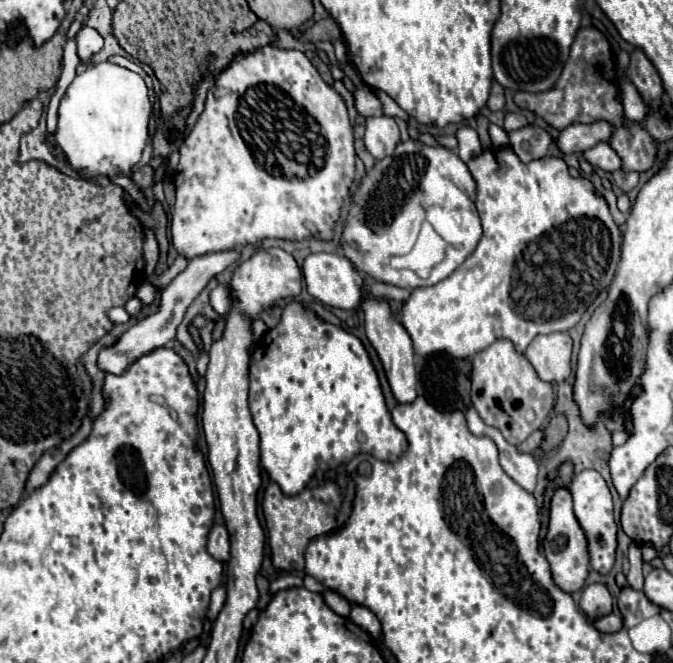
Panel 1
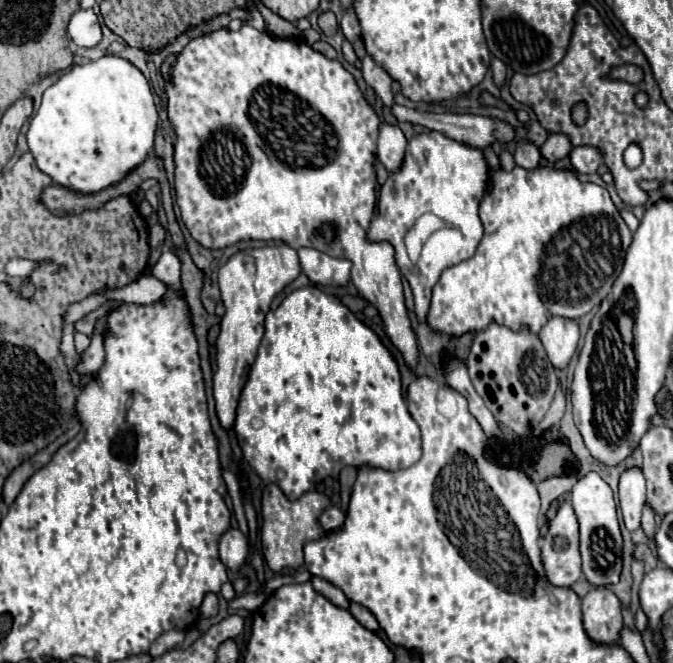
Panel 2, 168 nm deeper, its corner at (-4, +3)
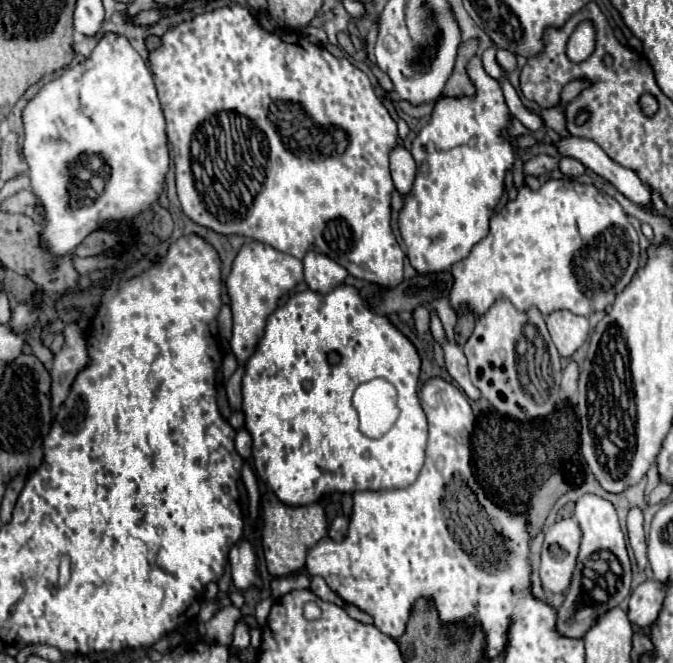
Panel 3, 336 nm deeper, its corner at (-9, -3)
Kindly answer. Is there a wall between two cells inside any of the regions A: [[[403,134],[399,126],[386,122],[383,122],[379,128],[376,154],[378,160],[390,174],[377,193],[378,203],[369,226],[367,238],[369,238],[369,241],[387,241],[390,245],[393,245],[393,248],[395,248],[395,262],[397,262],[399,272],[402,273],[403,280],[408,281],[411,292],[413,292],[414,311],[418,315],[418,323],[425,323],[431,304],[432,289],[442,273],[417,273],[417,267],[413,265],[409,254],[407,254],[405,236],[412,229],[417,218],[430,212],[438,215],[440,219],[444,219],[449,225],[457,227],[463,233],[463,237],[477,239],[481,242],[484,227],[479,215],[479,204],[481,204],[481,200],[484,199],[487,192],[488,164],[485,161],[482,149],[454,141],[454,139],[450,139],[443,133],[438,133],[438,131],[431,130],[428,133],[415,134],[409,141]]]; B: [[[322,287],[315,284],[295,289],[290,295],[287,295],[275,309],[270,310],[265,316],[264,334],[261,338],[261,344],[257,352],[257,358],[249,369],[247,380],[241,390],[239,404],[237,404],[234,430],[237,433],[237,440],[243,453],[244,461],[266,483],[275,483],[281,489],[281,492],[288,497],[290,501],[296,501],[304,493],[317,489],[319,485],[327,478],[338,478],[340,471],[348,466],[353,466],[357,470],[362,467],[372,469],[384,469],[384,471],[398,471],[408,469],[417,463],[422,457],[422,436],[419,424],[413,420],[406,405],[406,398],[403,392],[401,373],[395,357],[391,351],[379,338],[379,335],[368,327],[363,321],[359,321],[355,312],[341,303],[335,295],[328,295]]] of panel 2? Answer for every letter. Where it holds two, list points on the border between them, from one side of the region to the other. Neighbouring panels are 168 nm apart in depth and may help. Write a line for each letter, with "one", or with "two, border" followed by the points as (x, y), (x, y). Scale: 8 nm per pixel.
A: two, border (408, 141), (400, 168), (390, 173)
B: one

